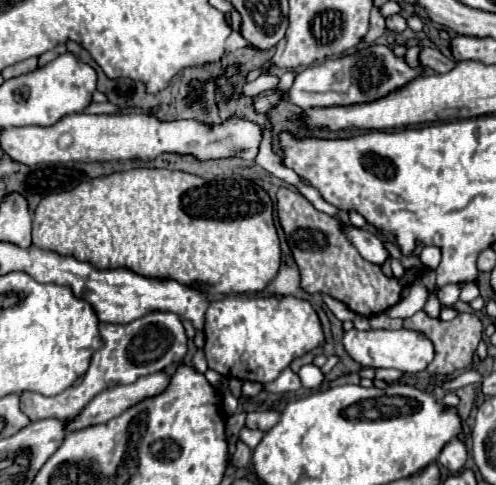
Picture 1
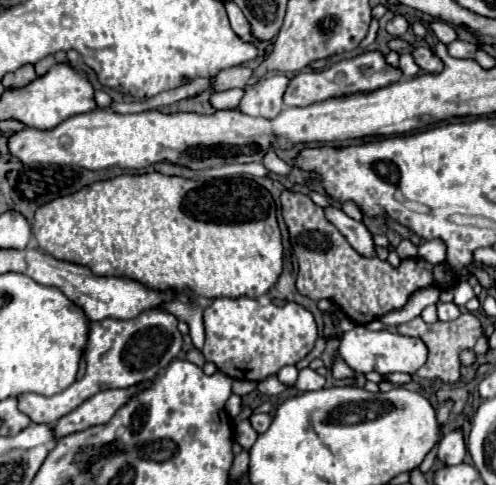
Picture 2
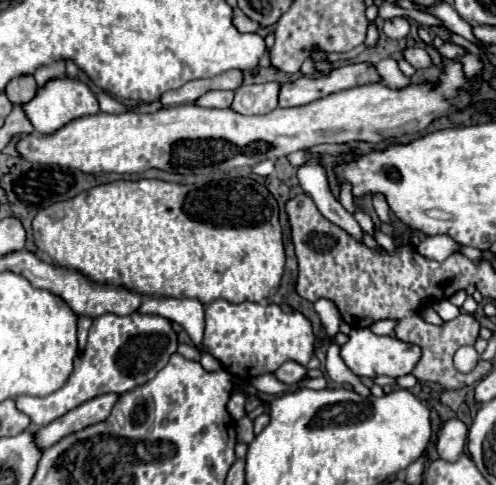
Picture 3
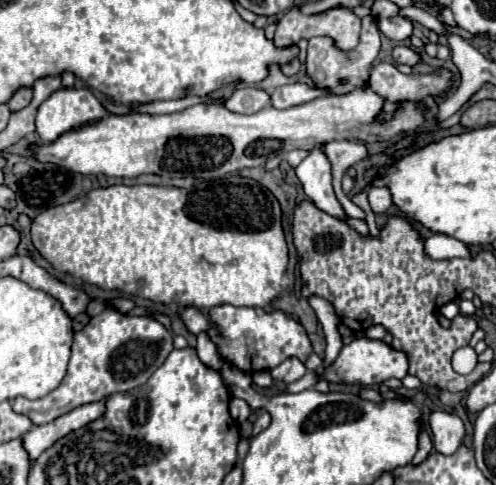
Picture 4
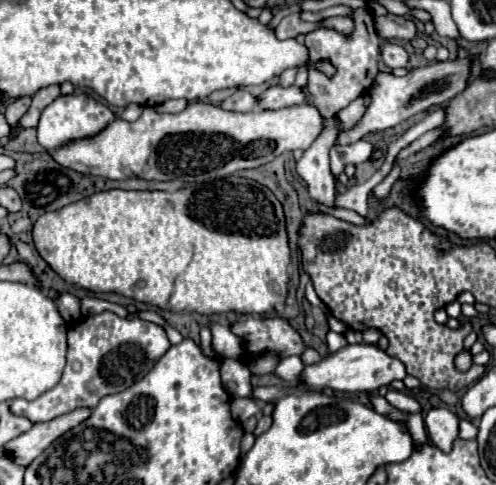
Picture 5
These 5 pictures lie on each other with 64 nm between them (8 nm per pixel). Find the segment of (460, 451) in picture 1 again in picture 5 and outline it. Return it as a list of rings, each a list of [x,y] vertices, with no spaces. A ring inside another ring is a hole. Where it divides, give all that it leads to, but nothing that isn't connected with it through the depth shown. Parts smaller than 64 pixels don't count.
[[[432,408],[424,416],[424,426],[428,440],[444,452],[448,452],[452,442],[458,438],[458,416],[446,408]]]

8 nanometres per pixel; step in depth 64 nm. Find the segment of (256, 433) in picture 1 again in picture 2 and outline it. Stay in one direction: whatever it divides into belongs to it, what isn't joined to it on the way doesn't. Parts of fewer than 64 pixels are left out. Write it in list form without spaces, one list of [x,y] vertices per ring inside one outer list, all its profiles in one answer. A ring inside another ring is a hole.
[[[242,420],[238,426],[236,426],[236,442],[244,448],[244,450],[248,450],[248,448],[252,448],[252,444],[256,442],[256,430],[250,426],[250,422],[248,420]]]

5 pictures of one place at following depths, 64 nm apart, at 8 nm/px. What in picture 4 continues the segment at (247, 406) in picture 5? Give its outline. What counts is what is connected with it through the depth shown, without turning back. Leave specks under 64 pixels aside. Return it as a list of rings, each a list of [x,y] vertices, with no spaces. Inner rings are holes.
[[[232,398],[232,400],[230,400],[230,414],[232,414],[232,418],[234,418],[236,422],[248,420],[248,416],[250,416],[252,412],[254,412],[254,410],[248,406],[246,400],[240,400],[240,398]]]

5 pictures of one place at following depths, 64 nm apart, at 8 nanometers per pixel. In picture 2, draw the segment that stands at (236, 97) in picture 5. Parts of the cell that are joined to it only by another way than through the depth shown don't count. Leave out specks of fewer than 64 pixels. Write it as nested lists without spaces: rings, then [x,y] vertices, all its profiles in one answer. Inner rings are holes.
[[[272,76],[258,80],[252,86],[246,86],[238,110],[248,116],[264,116],[264,118],[276,116],[276,112],[284,108],[282,96],[286,84],[288,84],[286,76]]]

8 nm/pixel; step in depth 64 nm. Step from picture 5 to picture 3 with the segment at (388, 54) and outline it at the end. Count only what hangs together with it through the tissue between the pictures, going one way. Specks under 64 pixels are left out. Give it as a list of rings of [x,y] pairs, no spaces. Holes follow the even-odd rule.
[[[406,48],[404,50],[404,60],[408,64],[412,64],[414,68],[428,68],[428,66],[432,66],[430,56],[428,56],[428,52],[424,48]]]

